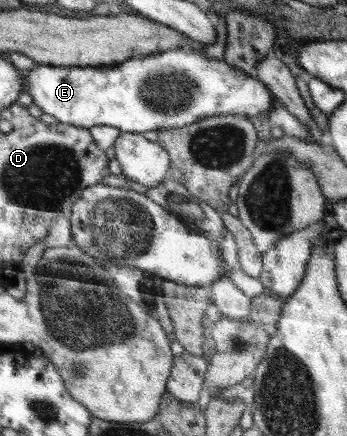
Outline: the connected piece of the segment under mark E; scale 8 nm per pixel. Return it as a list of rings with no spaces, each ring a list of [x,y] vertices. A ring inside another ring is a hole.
[[[176,48],[165,50],[160,53],[147,54],[143,57],[131,58],[124,61],[124,63],[114,64],[113,66],[106,65],[102,67],[62,67],[62,66],[50,66],[48,64],[39,65],[28,72],[20,72],[23,78],[23,93],[27,93],[33,101],[35,106],[38,106],[43,114],[53,116],[62,124],[70,124],[74,127],[83,127],[91,130],[93,127],[100,127],[101,125],[107,125],[108,127],[118,128],[122,133],[143,133],[146,131],[162,131],[164,129],[174,129],[187,127],[189,124],[203,119],[204,117],[216,116],[216,115],[243,115],[248,118],[250,116],[263,116],[267,115],[267,112],[271,110],[273,95],[265,88],[258,80],[248,77],[243,74],[243,70],[232,69],[224,63],[224,60],[212,59],[206,56],[204,53],[195,53],[192,49]]]

